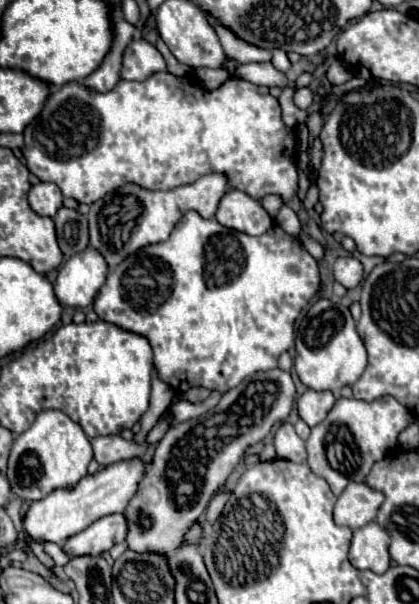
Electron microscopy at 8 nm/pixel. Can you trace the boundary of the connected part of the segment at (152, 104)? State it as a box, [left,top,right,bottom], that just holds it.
[22,71,298,205]

